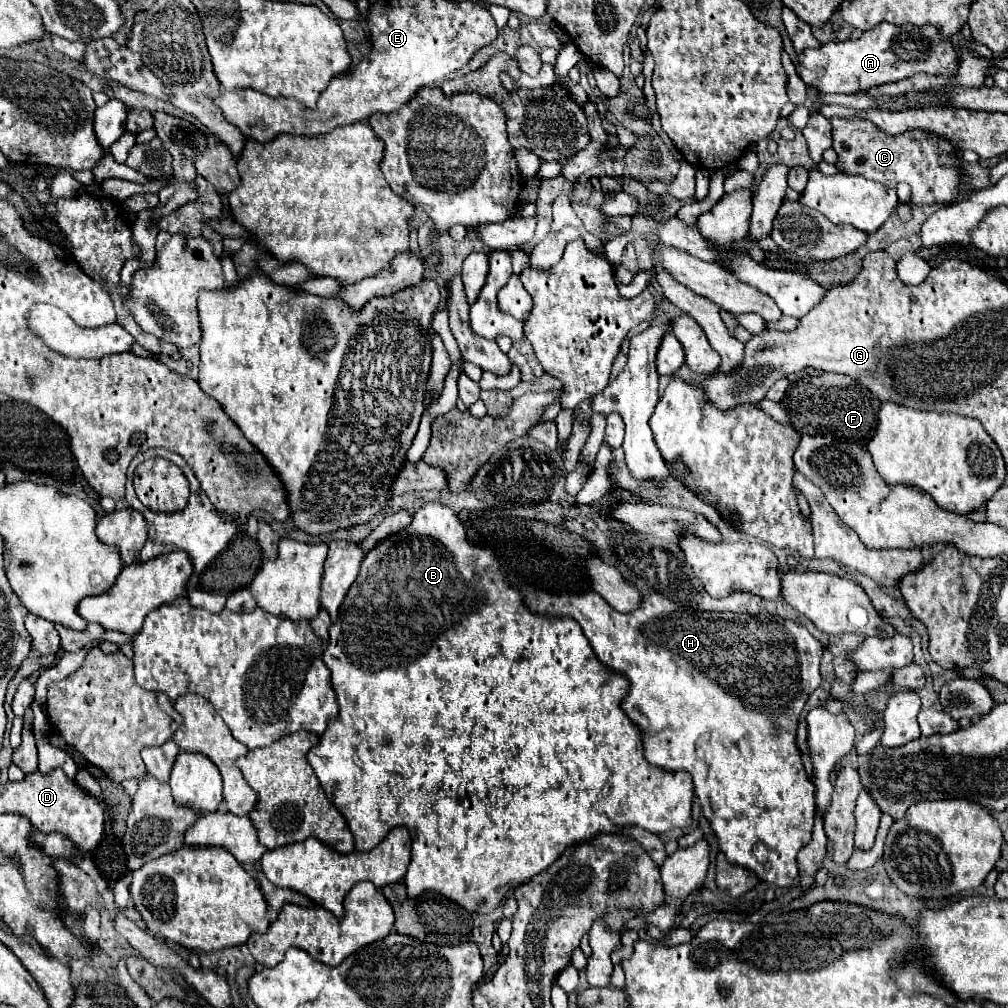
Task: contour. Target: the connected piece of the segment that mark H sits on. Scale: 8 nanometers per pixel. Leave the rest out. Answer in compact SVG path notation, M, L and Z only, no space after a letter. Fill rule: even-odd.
M509 576L507 580L511 582L511 586L515 586L521 596L525 606L529 606L531 612L541 614L541 616L571 616L575 618L597 660L605 666L609 666L611 670L615 670L617 674L625 676L629 680L629 694L625 694L621 708L627 714L627 718L639 728L641 732L641 740L643 740L643 750L645 750L645 758L649 764L655 764L663 770L687 770L693 776L693 784L695 784L695 794L701 800L703 812L707 816L707 820L711 822L711 828L715 830L717 838L719 838L719 846L725 852L729 862L735 862L739 866L747 866L747 870L755 870L755 874L759 874L761 880L777 884L777 886L793 886L795 878L799 876L799 868L797 868L797 852L809 844L811 840L811 828L813 828L813 816L815 816L815 786L813 782L807 778L805 770L803 770L803 762L801 762L801 754L795 746L795 730L797 730L797 722L801 716L801 710L809 698L809 694L819 686L821 676L819 676L819 662L821 656L825 652L825 646L813 638L803 626L795 624L793 620L783 620L779 616L773 614L735 614L735 612L699 612L699 610L685 610L681 606L677 606L675 602L667 600L663 594L653 592L649 596L643 598L639 610L621 614L617 610L613 610L603 598L599 598L597 592L585 592L585 594L549 594L545 590L539 588L529 588L525 582L513 582ZM729 668L741 668L747 674L743 674L743 678L747 678L753 670L757 672L765 672L769 674L779 674L779 678L787 676L787 682L721 682L721 670L729 670Z

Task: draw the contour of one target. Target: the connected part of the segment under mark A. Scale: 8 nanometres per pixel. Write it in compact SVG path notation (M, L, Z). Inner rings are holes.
M881 22L873 30L863 32L859 40L827 42L815 50L803 50L797 58L797 74L807 86L823 94L855 94L857 90L897 82L919 72L951 76L959 68L951 40L943 38L935 26L895 26Z

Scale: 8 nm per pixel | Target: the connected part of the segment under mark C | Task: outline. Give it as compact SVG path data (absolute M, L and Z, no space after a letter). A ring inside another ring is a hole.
M831 118L831 126L833 148L839 154L837 166L841 172L865 176L885 186L897 186L899 182L907 182L911 186L911 202L915 206L955 202L961 188L961 170L959 160L955 158L955 148L951 148L947 140L927 138L927 134L919 134L919 130L889 136L883 134L877 126L871 126L871 122L859 120L851 122Z

